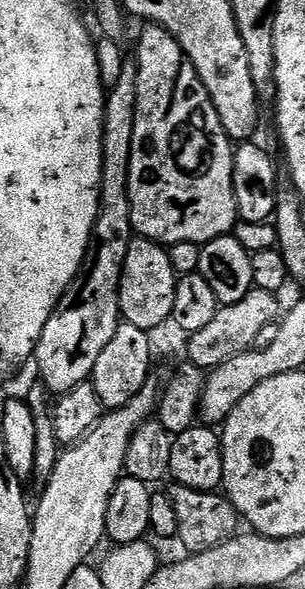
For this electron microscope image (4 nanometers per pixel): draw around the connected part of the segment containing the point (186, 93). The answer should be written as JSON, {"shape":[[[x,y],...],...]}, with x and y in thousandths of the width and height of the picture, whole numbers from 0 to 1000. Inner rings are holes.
{"shape":[[[475,39],[459,54],[459,70],[446,75],[439,100],[452,105],[452,132],[446,151],[452,153],[452,180],[439,194],[439,248],[426,261],[426,309],[420,328],[426,329],[426,363],[433,365],[433,385],[449,402],[475,407],[505,407],[515,414],[561,418],[584,411],[623,411],[626,414],[675,416],[721,401],[751,399],[780,379],[774,363],[774,338],[767,336],[767,316],[761,314],[761,275],[767,270],[767,244],[748,236],[741,221],[715,200],[715,187],[702,187],[702,173],[675,153],[675,146],[649,132],[636,112],[620,105],[616,95],[597,85],[597,78],[528,41]]]}

